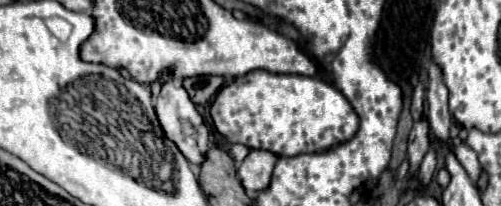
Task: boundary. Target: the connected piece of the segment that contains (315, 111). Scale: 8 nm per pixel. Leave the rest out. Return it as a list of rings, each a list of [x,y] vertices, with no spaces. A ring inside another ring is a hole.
[[[254,70],[226,84],[216,94],[210,114],[216,130],[230,144],[240,142],[250,150],[268,150],[284,158],[328,152],[350,142],[360,128],[358,114],[332,84],[300,74],[270,74],[264,70]]]

